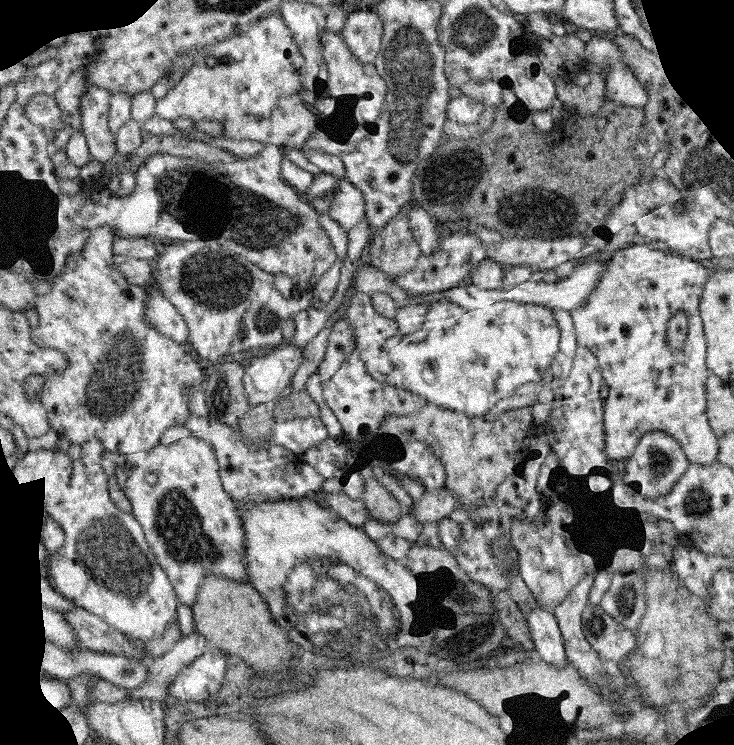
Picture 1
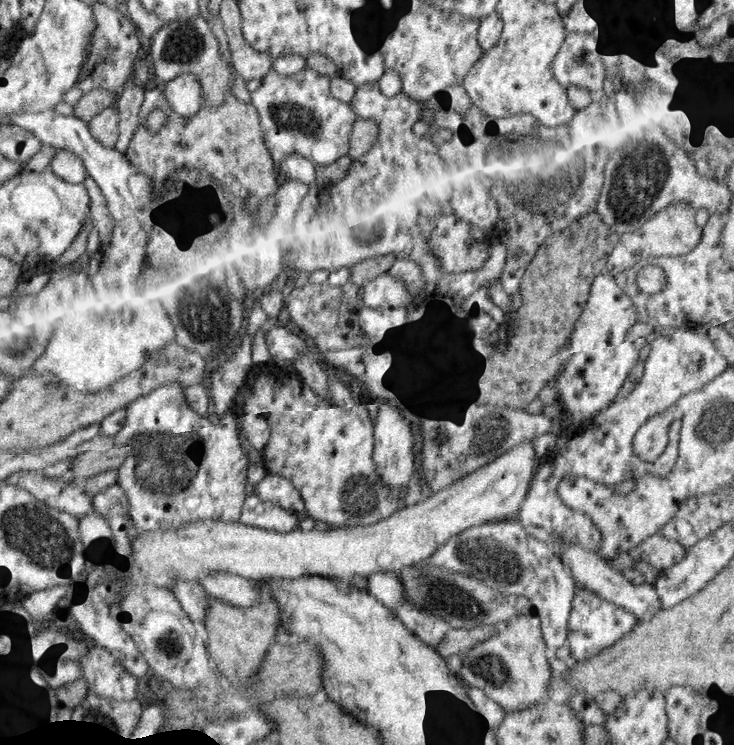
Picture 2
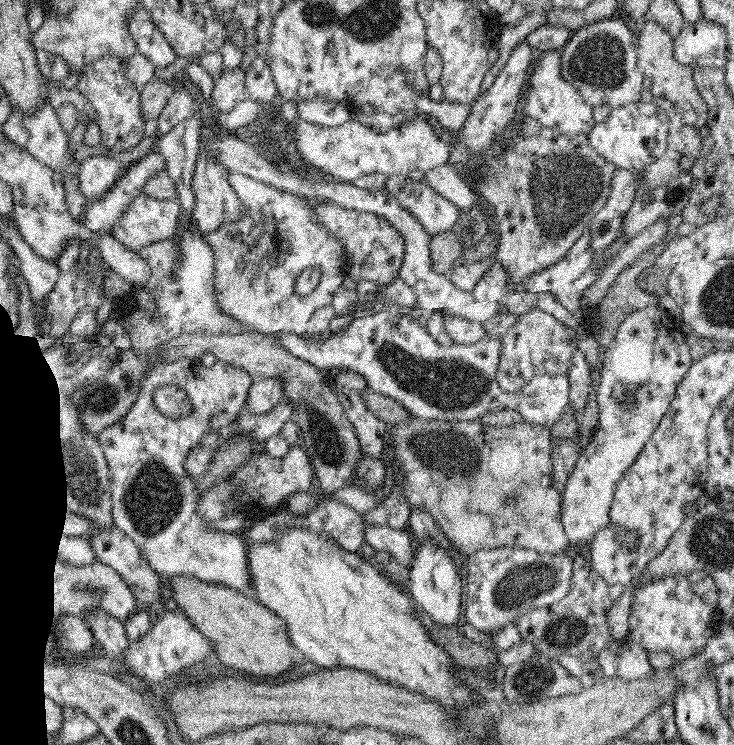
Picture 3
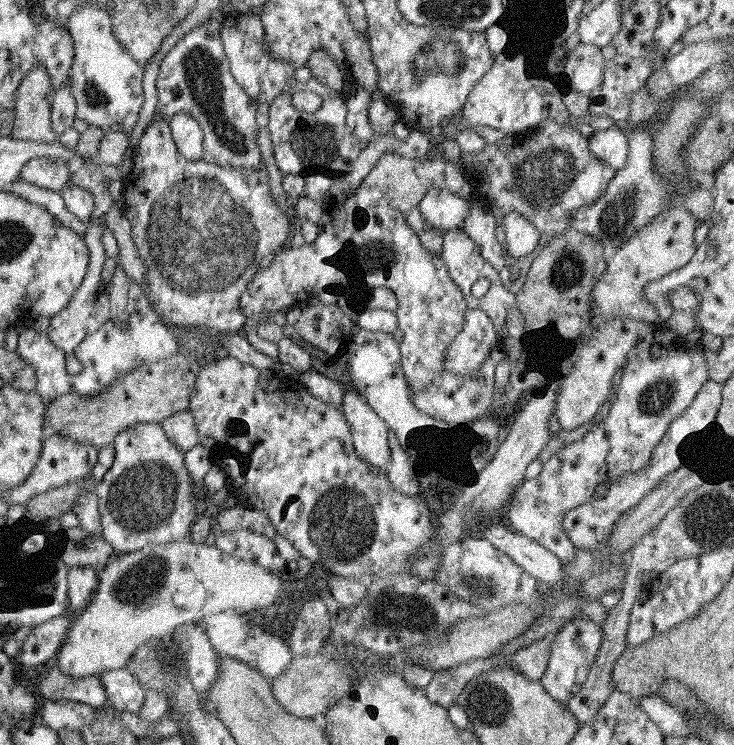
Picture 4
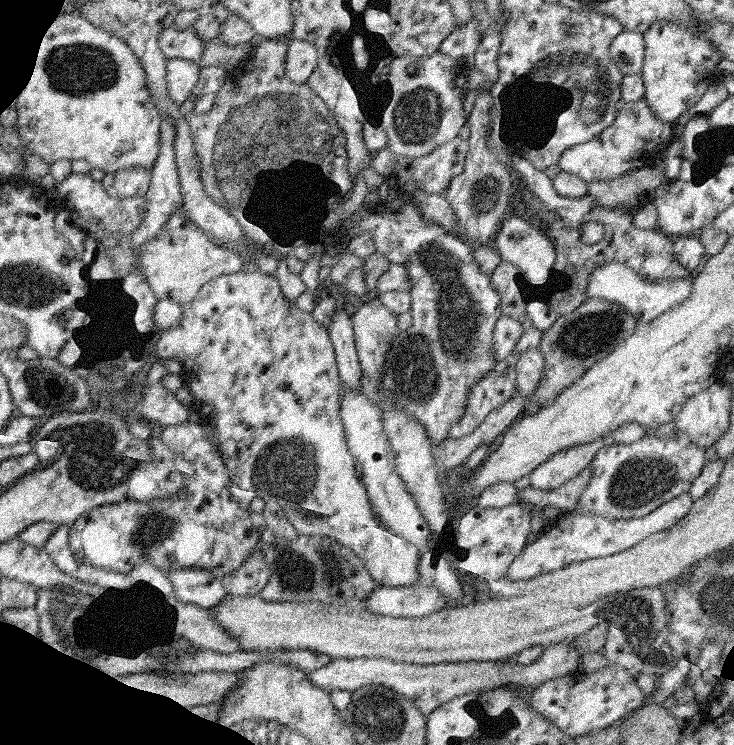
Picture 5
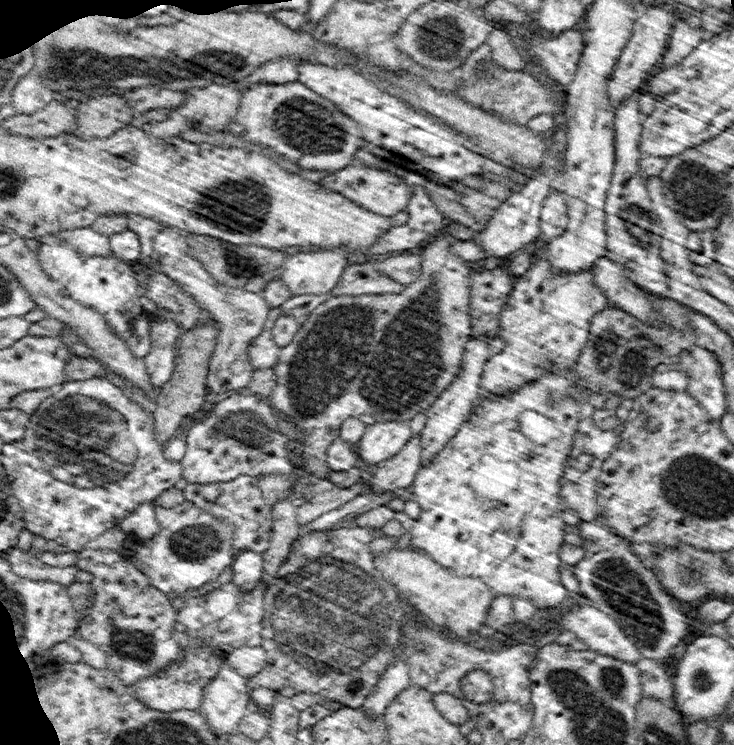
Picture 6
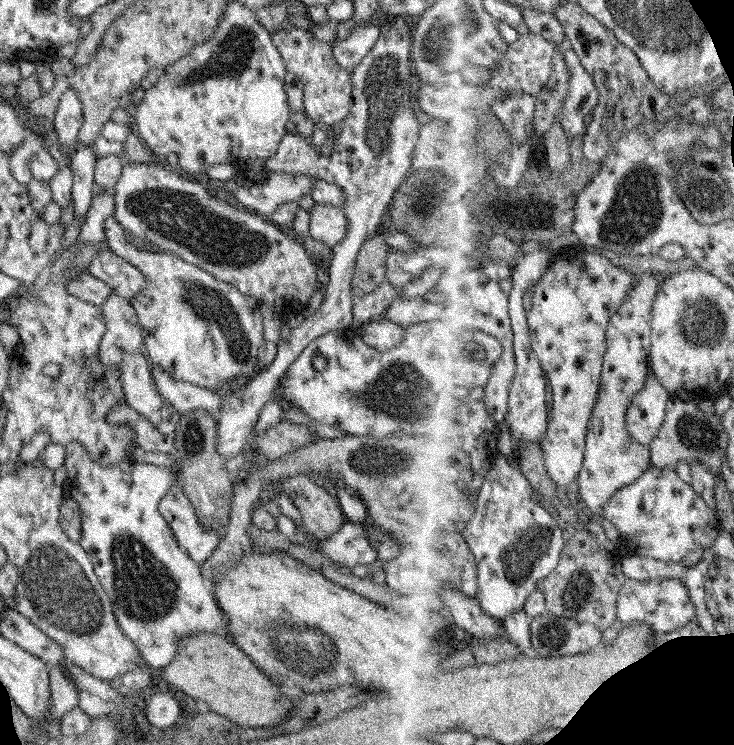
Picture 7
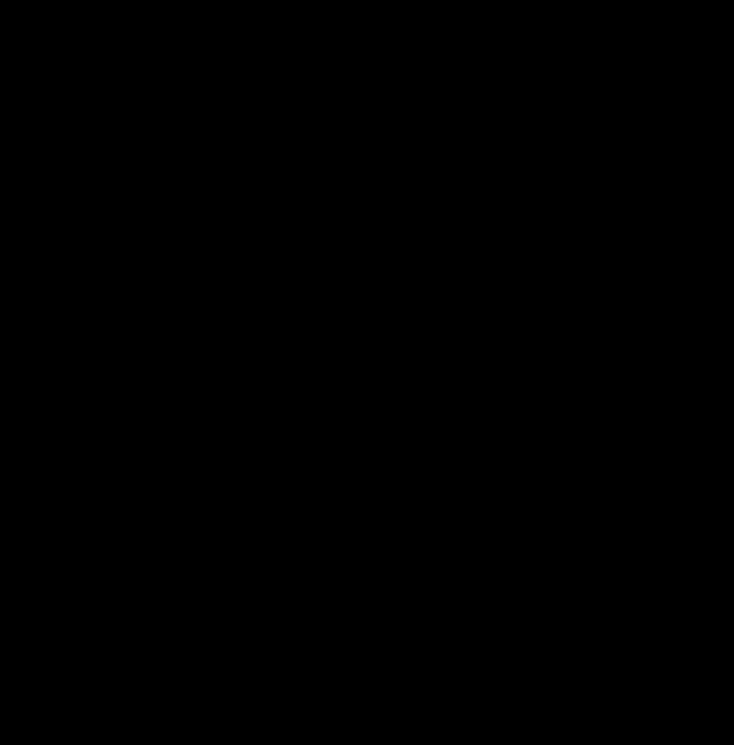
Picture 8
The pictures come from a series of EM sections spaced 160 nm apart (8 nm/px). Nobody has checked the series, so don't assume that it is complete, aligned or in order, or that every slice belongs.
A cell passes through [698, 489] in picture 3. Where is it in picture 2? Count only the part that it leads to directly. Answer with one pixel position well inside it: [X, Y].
[602, 449]

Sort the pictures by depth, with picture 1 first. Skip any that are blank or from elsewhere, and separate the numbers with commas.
1, 7, 3, 2, 4, 5, 6

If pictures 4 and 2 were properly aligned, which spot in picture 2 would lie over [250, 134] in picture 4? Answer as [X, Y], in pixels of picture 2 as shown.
[244, 110]

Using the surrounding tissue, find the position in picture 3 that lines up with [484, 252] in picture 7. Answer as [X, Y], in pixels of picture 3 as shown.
[578, 297]

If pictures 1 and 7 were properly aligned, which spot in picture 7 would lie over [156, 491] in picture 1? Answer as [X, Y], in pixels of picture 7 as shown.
[105, 525]

